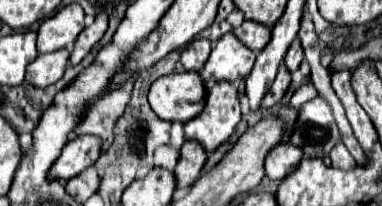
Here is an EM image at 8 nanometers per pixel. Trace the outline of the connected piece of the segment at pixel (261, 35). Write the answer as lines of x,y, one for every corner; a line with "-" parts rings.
243,22
239,28
233,30
233,34
253,52
261,52
263,46
267,46
269,38
271,38
271,30
263,24
255,24
255,22

